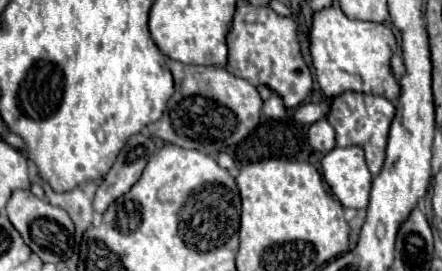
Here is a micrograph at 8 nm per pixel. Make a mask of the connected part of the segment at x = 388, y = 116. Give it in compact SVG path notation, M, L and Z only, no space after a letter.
M342 92L332 98L330 110L326 120L334 126L336 130L336 142L338 146L360 146L366 152L366 162L368 168L374 176L382 170L384 158L386 158L386 142L388 142L388 132L390 124L394 120L396 108L392 102L388 102L384 96L376 94L360 94L360 92Z

